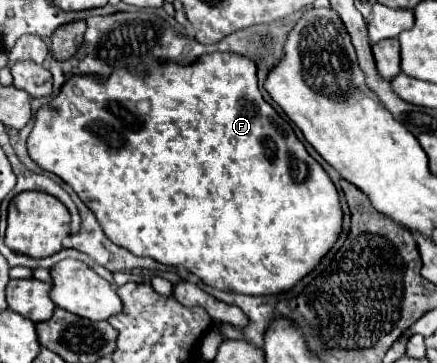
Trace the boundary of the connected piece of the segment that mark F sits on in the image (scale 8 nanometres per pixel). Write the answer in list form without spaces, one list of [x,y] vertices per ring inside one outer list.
[[[213,52],[213,54],[205,54],[201,60],[197,60],[197,64],[191,64],[191,66],[179,66],[179,64],[145,64],[143,66],[137,66],[133,70],[129,68],[119,68],[117,72],[113,72],[113,76],[109,76],[107,82],[101,82],[93,76],[79,76],[79,78],[73,78],[69,80],[63,88],[61,88],[61,94],[57,98],[53,98],[47,106],[43,106],[39,112],[37,112],[37,120],[35,120],[35,126],[27,138],[27,148],[29,148],[29,156],[33,162],[37,162],[43,170],[47,172],[53,172],[57,174],[63,182],[67,182],[75,194],[91,208],[91,212],[97,216],[97,220],[101,222],[101,228],[105,230],[105,234],[109,236],[109,240],[113,240],[117,246],[123,246],[127,248],[129,252],[133,252],[135,256],[147,256],[147,258],[153,258],[157,260],[159,264],[165,264],[165,266],[185,266],[189,272],[193,272],[197,278],[203,280],[203,284],[211,286],[211,288],[217,288],[217,290],[225,290],[225,292],[239,292],[239,294],[283,294],[287,290],[291,290],[297,282],[301,282],[305,276],[309,276],[321,262],[323,258],[331,252],[331,248],[335,246],[335,242],[339,240],[341,236],[341,230],[343,230],[343,210],[341,210],[341,202],[339,202],[339,194],[337,194],[337,188],[335,184],[331,182],[331,178],[327,176],[327,172],[323,170],[323,166],[313,160],[305,146],[301,144],[301,140],[295,136],[293,128],[275,112],[275,108],[271,104],[267,104],[261,96],[261,90],[259,90],[259,84],[257,84],[257,66],[253,64],[253,60],[245,58],[245,56],[233,56],[229,52]]]

